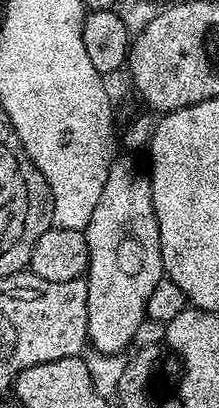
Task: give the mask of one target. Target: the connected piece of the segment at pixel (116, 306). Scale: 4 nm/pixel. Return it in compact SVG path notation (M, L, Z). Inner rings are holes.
M118 155L107 174L107 186L99 198L99 206L91 214L91 222L83 229L89 247L87 269L87 337L88 343L104 354L121 354L128 344L137 338L139 322L147 319L147 298L151 298L155 286L163 278L161 247L159 246L159 222L155 218L155 206L151 194L149 173L129 156Z

